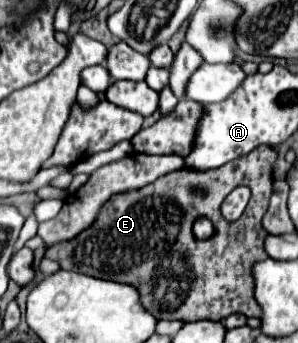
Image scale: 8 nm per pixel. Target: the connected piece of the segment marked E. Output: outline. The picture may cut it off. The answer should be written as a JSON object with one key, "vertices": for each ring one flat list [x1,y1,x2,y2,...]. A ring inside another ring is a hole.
{"vertices":[[258,146,252,154,238,158,236,162,228,162,216,170,176,170,170,172,156,182,132,190,126,194,116,194,102,208,96,222,72,238,58,246,46,248,46,258,56,260,64,270,74,270,80,274,88,274,94,278,128,282,138,288,142,304,154,314,158,320,218,320,222,322,226,316,234,312,242,312,248,318,260,316,260,304,254,298,254,274,252,266,260,260,266,260,268,254,264,250,264,240,268,232,262,226,262,218,268,210,270,196,274,192,274,162,278,154,270,146],[238,186,248,186,252,190,250,204,238,222,226,222,220,214,222,200],[198,216,208,216,216,228,210,240,196,240,192,236,192,222]]}

